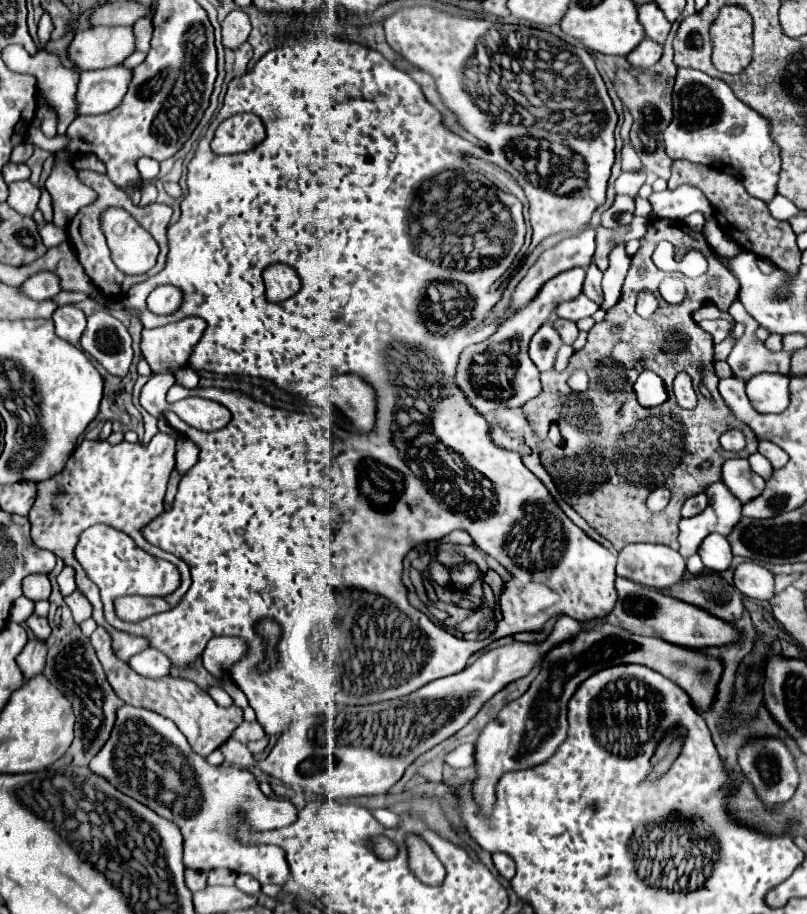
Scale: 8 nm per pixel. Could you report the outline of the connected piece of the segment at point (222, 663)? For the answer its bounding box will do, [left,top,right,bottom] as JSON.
[204,636,246,676]

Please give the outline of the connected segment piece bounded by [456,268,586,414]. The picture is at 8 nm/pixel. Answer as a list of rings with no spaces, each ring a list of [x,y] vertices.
[[[572,268],[554,276],[552,280],[548,280],[548,284],[540,288],[540,292],[534,296],[532,302],[528,302],[528,306],[518,310],[506,322],[502,322],[488,340],[480,344],[472,344],[460,354],[460,360],[456,366],[456,384],[464,392],[472,408],[476,408],[480,414],[486,414],[502,406],[516,408],[540,394],[542,390],[538,380],[540,372],[528,358],[528,342],[532,334],[550,318],[550,312],[560,302],[572,300],[582,292],[584,276],[586,276],[586,268]]]

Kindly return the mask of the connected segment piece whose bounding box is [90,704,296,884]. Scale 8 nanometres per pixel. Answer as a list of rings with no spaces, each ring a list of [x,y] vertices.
[[[124,704],[116,710],[116,722],[112,728],[110,738],[106,740],[104,748],[90,760],[90,770],[104,776],[112,786],[116,786],[126,796],[142,802],[162,818],[174,822],[182,836],[184,836],[184,866],[192,870],[208,872],[216,866],[226,866],[236,874],[250,874],[260,884],[284,884],[290,876],[284,850],[278,846],[260,846],[260,844],[240,844],[236,836],[232,836],[226,830],[234,830],[232,816],[236,816],[236,824],[244,822],[244,814],[290,814],[296,812],[296,808],[288,800],[274,800],[260,792],[258,782],[254,774],[248,770],[242,770],[238,766],[220,764],[212,766],[206,762],[206,758],[200,758],[196,752],[192,752],[186,736],[166,718],[154,714],[146,708],[134,708]]]

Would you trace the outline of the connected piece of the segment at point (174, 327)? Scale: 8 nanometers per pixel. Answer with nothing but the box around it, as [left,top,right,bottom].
[140,317,206,372]

